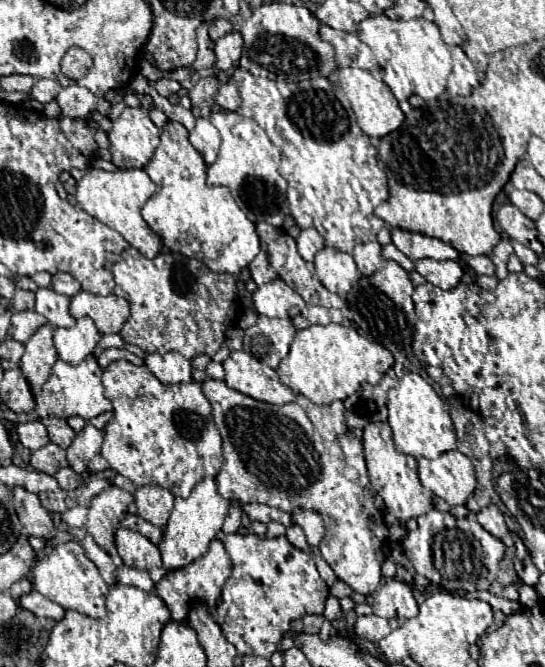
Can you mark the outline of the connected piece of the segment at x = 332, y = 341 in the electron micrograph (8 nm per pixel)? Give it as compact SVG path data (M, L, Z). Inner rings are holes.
M310 325L296 333L290 353L280 361L278 377L294 393L308 397L318 405L328 405L336 399L346 399L356 393L362 383L378 383L394 365L392 353L376 341L362 337L354 327L344 325Z

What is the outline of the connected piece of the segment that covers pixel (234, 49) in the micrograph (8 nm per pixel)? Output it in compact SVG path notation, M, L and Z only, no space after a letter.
M232 31L224 37L220 37L216 41L214 53L216 53L216 67L218 69L222 69L222 71L232 69L234 65L238 65L238 59L242 53L242 35L238 31Z

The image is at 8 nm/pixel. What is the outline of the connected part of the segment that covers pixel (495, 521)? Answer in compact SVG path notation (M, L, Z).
M488 505L486 509L482 509L478 515L476 515L476 521L494 537L504 537L508 533L508 527L506 527L506 521L504 521L504 513L496 507L496 505Z

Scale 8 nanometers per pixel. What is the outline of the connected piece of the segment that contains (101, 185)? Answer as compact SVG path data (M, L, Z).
M88 169L88 173L78 181L76 199L86 213L100 219L104 225L116 229L144 257L154 259L162 251L162 239L148 227L148 223L140 215L142 205L148 201L148 197L154 195L154 191L156 185L144 169L126 169L112 173L102 169Z

